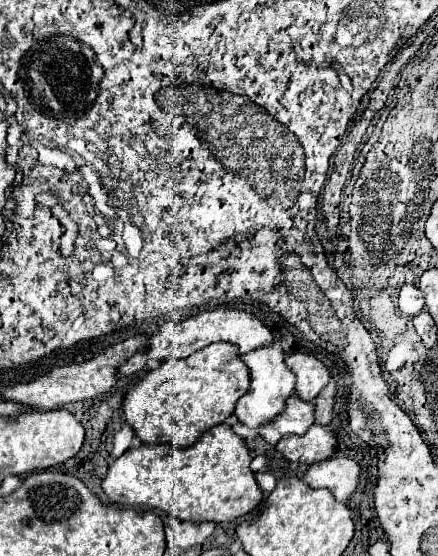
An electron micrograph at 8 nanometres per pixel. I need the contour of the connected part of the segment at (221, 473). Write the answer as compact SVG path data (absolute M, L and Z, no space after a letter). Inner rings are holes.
M225 423L211 427L205 431L197 445L193 447L173 447L173 445L141 445L137 449L127 449L107 471L101 487L105 495L119 503L119 505L147 505L147 507L157 507L163 509L171 515L175 515L181 521L207 521L207 513L211 515L209 519L213 523L231 523L247 513L251 513L263 499L263 493L255 481L253 471L249 469L251 457L249 451L239 435L233 433L233 429ZM187 511L197 513L193 519L187 519Z

